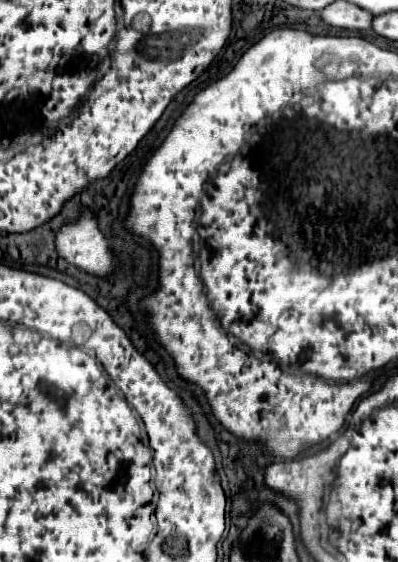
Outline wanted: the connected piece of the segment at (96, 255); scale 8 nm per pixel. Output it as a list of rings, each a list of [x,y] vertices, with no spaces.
[[[86,209],[82,211],[80,221],[58,231],[56,249],[68,263],[100,277],[108,275],[114,267],[112,251],[98,229],[98,221]]]

